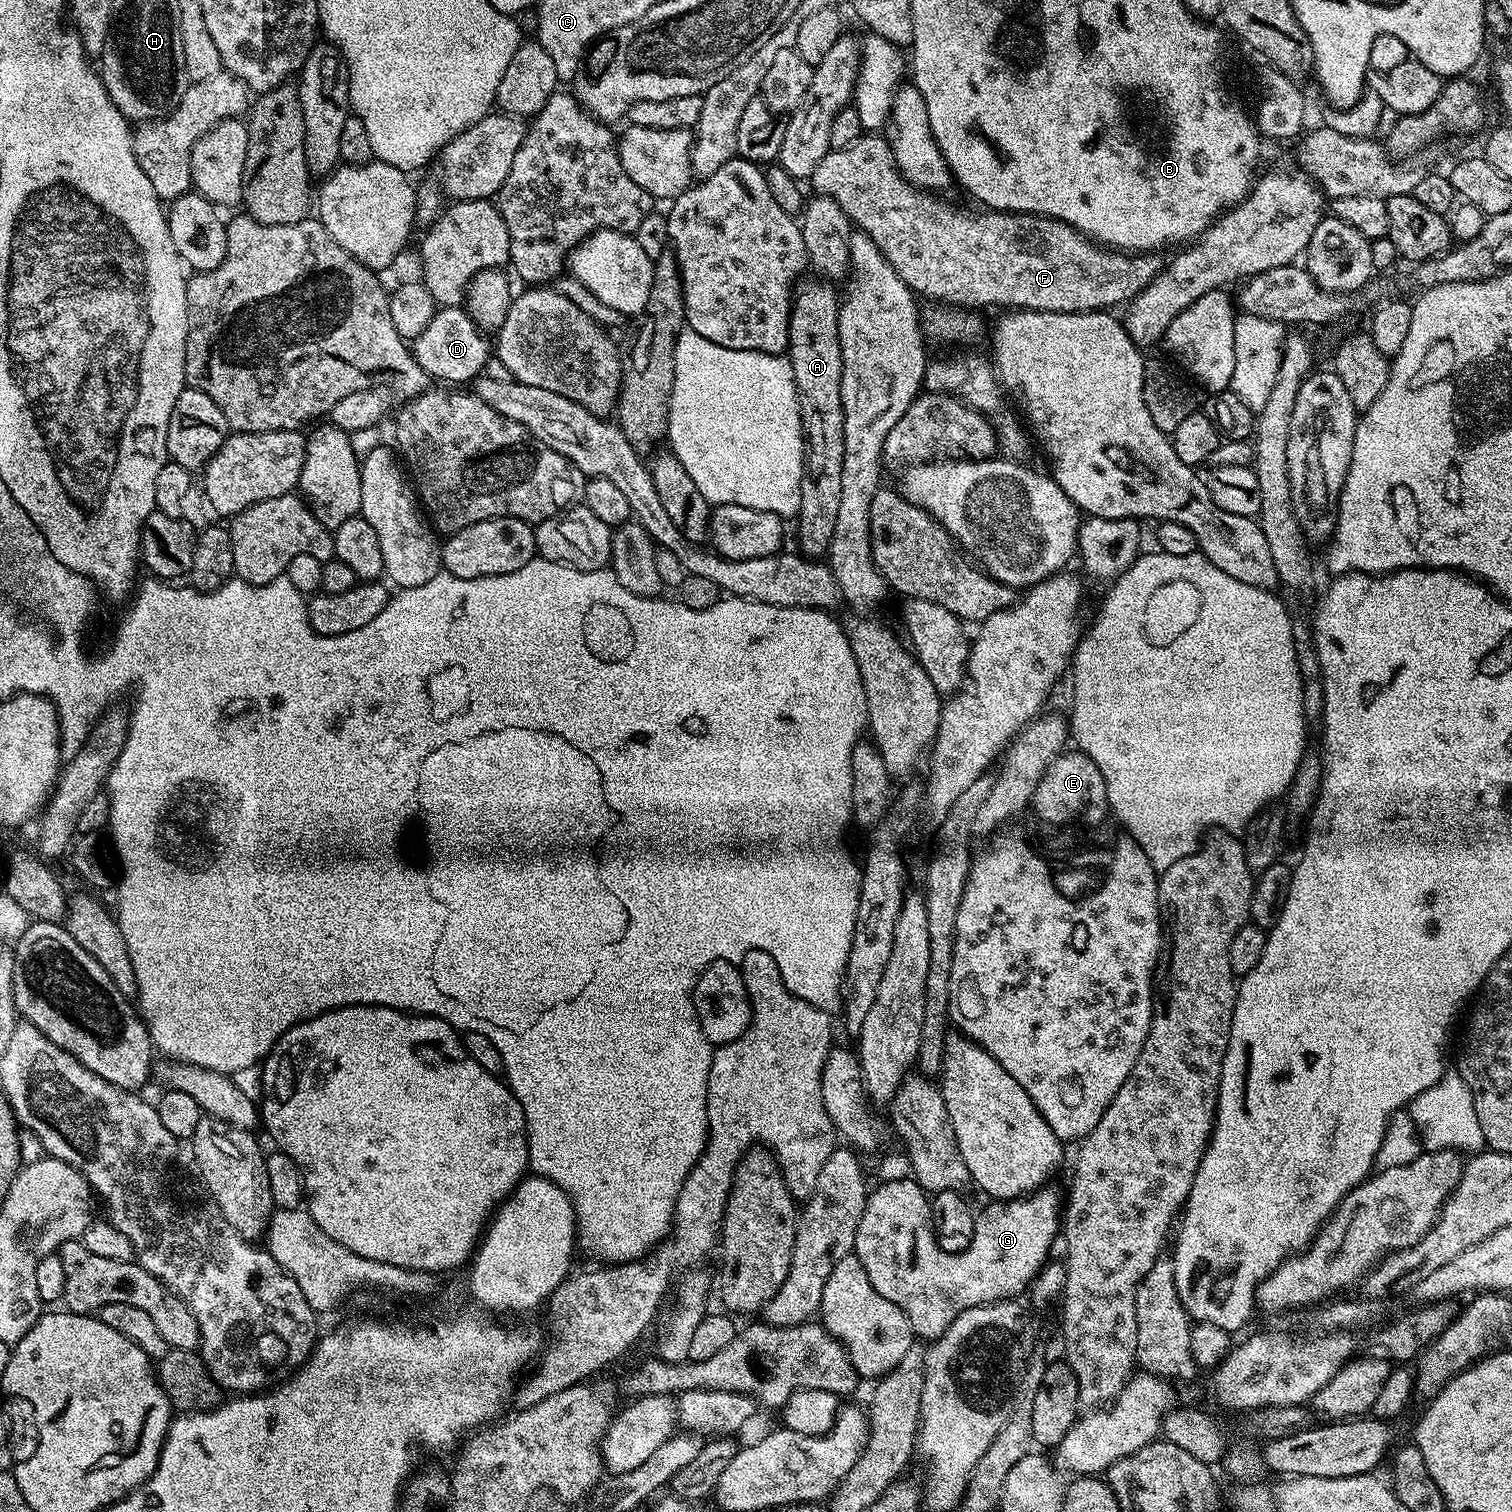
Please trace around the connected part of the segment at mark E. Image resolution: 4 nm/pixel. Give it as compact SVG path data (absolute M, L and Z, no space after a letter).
M1079 750L1061 751L1048 764L1036 787L1034 797L1035 815L1049 817L1060 825L1062 818L1078 818L1081 825L1087 826L1091 820L1100 820L1110 812L1108 787L1102 778L1102 770L1093 760Z

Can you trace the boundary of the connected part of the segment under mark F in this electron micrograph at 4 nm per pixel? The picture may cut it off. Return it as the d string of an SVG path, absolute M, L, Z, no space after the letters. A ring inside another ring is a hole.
M864 134L860 139L848 148L833 148L826 154L826 158L822 158L822 162L818 162L818 166L813 170L810 177L810 183L816 187L815 191L822 196L834 198L834 202L838 202L838 206L847 214L849 221L859 231L864 232L872 241L874 246L888 260L890 266L894 268L898 274L898 278L902 278L902 282L906 282L913 293L919 294L921 297L930 296L934 302L943 302L948 306L959 306L964 310L980 310L976 308L988 308L991 304L997 304L998 307L1004 308L1000 310L1027 310L1030 312L1061 312L1062 314L1070 314L1071 312L1099 312L1101 310L1116 310L1116 307L1127 305L1136 299L1136 295L1145 288L1154 277L1160 273L1164 267L1165 257L1160 254L1129 254L1124 250L1113 250L1108 246L1101 246L1099 243L1093 242L1091 239L1085 238L1080 234L1068 234L1072 236L1060 236L1057 240L1048 240L1044 244L1044 248L1040 244L1035 244L1030 237L1024 236L1024 232L1020 229L1020 224L1015 215L1006 212L997 212L995 210L979 210L980 212L963 212L960 208L955 208L952 204L947 204L944 200L939 200L939 195L933 194L928 190L921 190L912 187L907 180L901 176L900 171L896 168L896 163L892 157L892 148L889 146L887 139L880 134Z

